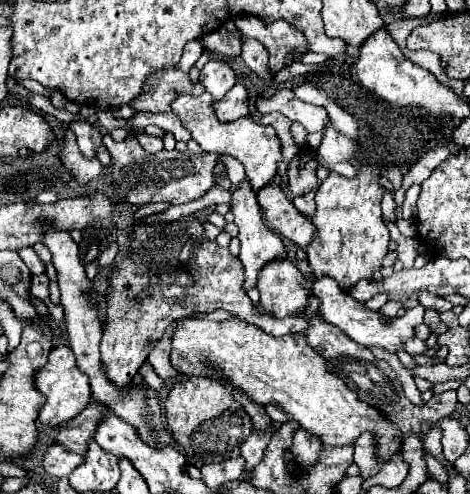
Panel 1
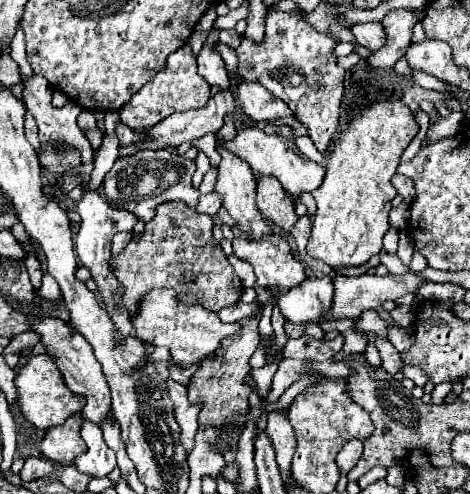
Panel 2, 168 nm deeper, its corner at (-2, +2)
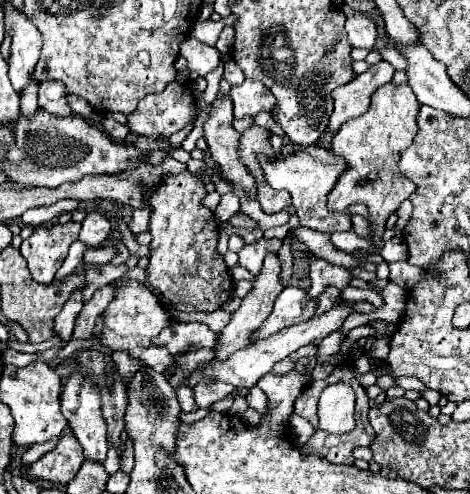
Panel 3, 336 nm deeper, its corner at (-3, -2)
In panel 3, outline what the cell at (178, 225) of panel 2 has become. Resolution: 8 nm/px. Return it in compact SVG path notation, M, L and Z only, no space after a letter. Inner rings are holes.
M188 170L180 174L168 174L160 186L150 196L150 234L152 234L152 256L150 266L146 268L148 282L154 284L154 290L172 300L174 308L180 312L214 312L232 296L232 278L228 274L228 268L222 260L222 256L216 252L218 232L216 232L216 220L212 212L202 204L206 196L204 184L192 176Z

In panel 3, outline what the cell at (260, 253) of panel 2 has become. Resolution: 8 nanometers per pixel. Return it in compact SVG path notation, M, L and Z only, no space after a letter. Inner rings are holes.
M260 238L258 242L254 244L246 244L238 256L240 256L240 266L244 266L246 270L250 270L254 276L258 276L258 272L262 270L262 260L268 252L278 252L278 248L282 246L282 240L278 238L272 238L272 240L266 240L266 238Z

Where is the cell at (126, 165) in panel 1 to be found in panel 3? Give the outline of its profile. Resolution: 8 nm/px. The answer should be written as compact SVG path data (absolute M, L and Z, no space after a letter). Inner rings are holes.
M142 208L142 210L132 210L132 220L128 224L128 228L132 230L132 234L140 234L148 230L148 222L150 222L150 208Z

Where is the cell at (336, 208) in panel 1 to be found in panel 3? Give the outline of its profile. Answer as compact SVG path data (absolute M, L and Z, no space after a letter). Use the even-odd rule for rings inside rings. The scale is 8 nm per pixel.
M388 82L372 94L370 110L342 124L338 134L332 138L334 154L342 156L350 168L340 176L338 184L330 192L328 208L336 212L348 212L346 208L350 204L356 204L356 202L366 204L368 214L370 214L368 216L370 228L376 234L376 238L372 240L376 250L380 250L384 244L380 236L384 234L384 224L388 216L416 190L416 184L408 176L404 176L402 170L398 168L398 160L400 160L400 152L412 144L414 132L418 130L416 126L418 110L420 110L420 104L408 84L396 86L394 82ZM370 170L378 170L378 178L374 182L358 186L356 180L364 178Z

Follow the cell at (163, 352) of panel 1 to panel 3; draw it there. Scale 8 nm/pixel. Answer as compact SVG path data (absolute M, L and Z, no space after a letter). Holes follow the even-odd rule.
M218 382L218 384L202 384L202 388L194 390L194 396L196 396L198 408L208 408L212 402L230 396L232 392L234 392L234 388L230 384Z

